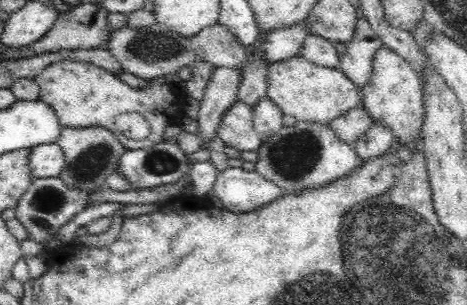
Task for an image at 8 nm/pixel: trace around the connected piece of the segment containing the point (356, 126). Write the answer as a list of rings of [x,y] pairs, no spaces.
[[[361,98],[355,109],[345,111],[341,117],[331,120],[329,125],[339,138],[353,145],[357,138],[367,133],[367,129],[371,127],[372,123],[369,114],[364,110],[364,102],[363,98]]]

